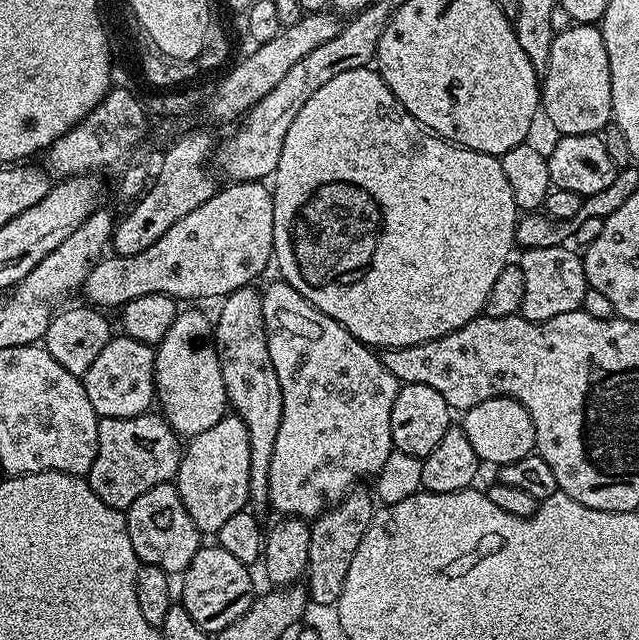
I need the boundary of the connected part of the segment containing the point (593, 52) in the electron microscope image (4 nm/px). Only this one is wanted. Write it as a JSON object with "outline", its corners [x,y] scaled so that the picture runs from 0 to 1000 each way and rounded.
{"outline":[[[897,36],[887,45],[870,50],[862,64],[862,89],[856,89],[856,108],[850,113],[850,122],[844,130],[847,139],[847,164],[845,172],[850,180],[859,184],[862,197],[872,203],[873,213],[881,211],[933,211],[955,197],[959,183],[959,166],[956,164],[956,102],[950,95],[950,70],[944,70],[944,52],[939,41],[925,36]]]}

